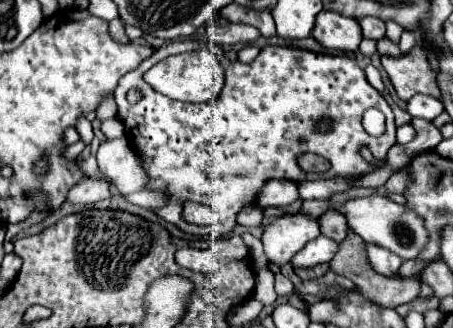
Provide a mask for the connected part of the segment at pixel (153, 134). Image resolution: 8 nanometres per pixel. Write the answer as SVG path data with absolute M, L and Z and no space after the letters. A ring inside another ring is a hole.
M185 39L177 43L163 45L157 49L157 55L151 59L145 59L135 71L123 75L123 79L117 85L117 117L125 125L125 135L131 141L141 167L145 169L149 183L145 189L149 191L159 191L165 193L169 199L165 205L153 209L153 213L165 221L177 225L183 233L191 235L211 235L213 239L229 235L235 225L237 225L237 213L245 207L261 207L259 205L259 195L261 189L267 181L271 179L291 179L291 181L307 181L307 179L331 179L335 175L361 175L372 170L371 165L361 157L361 147L369 147L375 159L383 159L387 151L395 145L395 121L393 121L393 111L383 99L383 95L373 89L367 79L363 69L357 65L355 59L345 57L345 55L327 55L327 53L313 53L307 49L297 49L297 47L283 47L283 45L267 45L261 49L261 53L255 57L253 63L241 63L241 61L229 61L221 47L215 43L203 43L195 39ZM195 45L199 47L209 47L219 61L225 67L227 83L219 95L219 99L209 101L209 103L179 103L175 99L167 99L165 95L157 93L151 85L143 81L143 73L151 69L155 63L169 55L193 51ZM135 87L143 91L143 99L135 105L131 105L125 97L125 93ZM377 107L383 111L387 117L387 131L381 137L371 137L363 125L361 125L361 115L365 109ZM329 119L329 131L319 131L317 123ZM301 153L317 153L325 157L331 167L325 173L305 173L295 159ZM185 201L195 201L209 205L219 213L219 227L197 227L189 225L181 219L183 203Z

